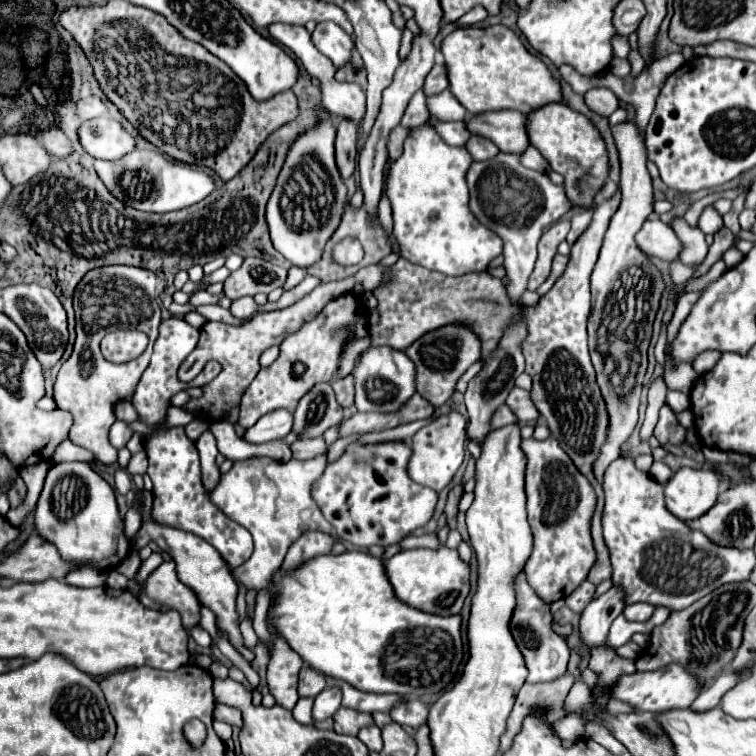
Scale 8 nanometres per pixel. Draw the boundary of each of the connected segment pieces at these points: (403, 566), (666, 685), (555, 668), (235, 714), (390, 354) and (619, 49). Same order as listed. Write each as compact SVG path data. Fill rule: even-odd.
M440 546L436 550L430 548L414 548L402 550L384 562L386 574L396 596L424 612L450 616L460 614L466 596L470 594L470 564L458 556L458 550Z
M670 664L656 672L634 672L632 676L622 676L622 680L614 684L614 692L606 692L606 700L622 700L632 708L642 708L642 712L662 712L670 708L688 708L698 692L700 684L680 664Z
M524 570L518 572L518 576L514 580L514 590L516 590L516 608L514 608L514 616L510 620L510 632L518 644L524 660L526 660L526 668L528 668L526 682L530 682L530 684L552 682L566 672L570 648L568 648L566 640L552 630L550 606L544 604L542 598L534 590L530 590Z
M216 704L214 718L216 720L224 720L224 722L228 722L232 726L242 726L242 716L240 716L238 708L228 706L228 704Z
M372 346L366 352L362 352L352 376L354 376L354 390L356 398L354 404L360 412L394 412L398 410L416 390L414 384L414 364L412 360L402 352L394 350L390 346Z
M614 34L614 36L612 36L612 48L614 48L614 56L618 56L618 58L626 58L626 54L628 54L628 50L630 50L630 46L628 46L628 38L626 38L626 36L618 36L618 34Z

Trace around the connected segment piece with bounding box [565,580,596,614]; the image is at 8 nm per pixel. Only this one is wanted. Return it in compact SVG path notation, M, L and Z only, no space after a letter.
M584 581L570 596L566 596L566 605L577 614L581 614L586 606L593 600L596 586Z

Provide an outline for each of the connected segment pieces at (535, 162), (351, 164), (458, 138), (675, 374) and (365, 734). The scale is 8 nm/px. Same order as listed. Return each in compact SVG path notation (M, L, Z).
M530 146L530 148L524 152L524 156L520 156L520 160L522 160L522 164L524 164L526 168L538 170L538 172L548 172L548 168L550 168L550 164L544 160L544 156L540 156L540 152L538 152L534 146Z
M340 120L336 134L336 164L344 180L352 176L356 168L356 136L358 124L354 124L354 120Z
M430 118L430 122L436 126L439 136L452 146L465 146L471 136L464 121L443 122Z
M680 364L676 368L666 368L664 382L670 390L678 390L684 394L690 394L690 388L694 386L694 380L698 380L698 374L690 364Z
M366 726L366 728L360 728L358 738L360 738L370 750L380 752L380 748L382 748L382 736L380 736L380 728L378 728L378 726Z

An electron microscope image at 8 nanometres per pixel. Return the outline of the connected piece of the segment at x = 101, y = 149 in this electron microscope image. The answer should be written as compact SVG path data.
M94 118L78 130L84 150L98 160L120 160L136 148L134 136L114 118Z

